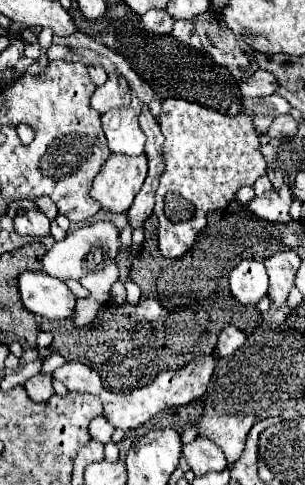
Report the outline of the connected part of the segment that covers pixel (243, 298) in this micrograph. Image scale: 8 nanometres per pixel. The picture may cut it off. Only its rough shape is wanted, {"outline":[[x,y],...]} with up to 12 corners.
{"outline":[[242,260],[230,272],[230,292],[242,306],[268,292],[266,268]]}

